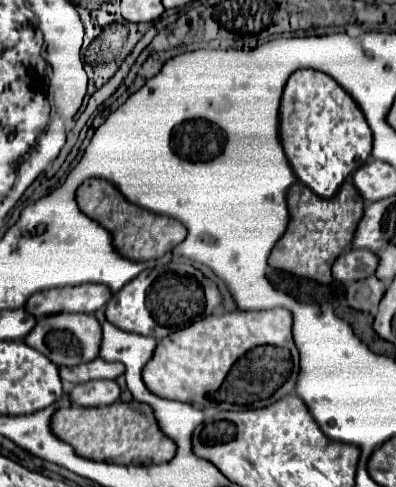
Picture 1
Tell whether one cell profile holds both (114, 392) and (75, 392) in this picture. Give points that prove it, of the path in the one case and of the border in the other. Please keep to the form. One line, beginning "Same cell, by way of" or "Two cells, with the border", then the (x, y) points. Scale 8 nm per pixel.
Same cell, by way of (114, 393), (92, 399)

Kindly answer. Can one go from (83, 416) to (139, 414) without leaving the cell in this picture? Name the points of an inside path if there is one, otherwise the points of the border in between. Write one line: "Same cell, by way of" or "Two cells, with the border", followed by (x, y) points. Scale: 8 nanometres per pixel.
Same cell, by way of (111, 415)

